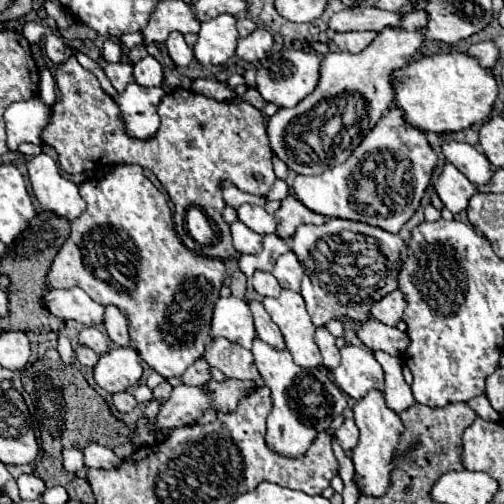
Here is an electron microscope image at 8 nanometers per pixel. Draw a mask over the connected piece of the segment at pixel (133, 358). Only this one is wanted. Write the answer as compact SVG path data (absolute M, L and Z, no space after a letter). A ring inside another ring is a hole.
M112 348L100 356L94 368L94 378L100 388L116 394L136 386L142 378L142 372L144 368L134 348Z

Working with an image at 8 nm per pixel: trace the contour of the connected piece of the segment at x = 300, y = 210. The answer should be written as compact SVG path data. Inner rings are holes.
M288 194L288 198L282 200L282 206L278 212L274 212L276 224L278 224L278 236L282 236L284 240L292 238L296 228L302 224L324 224L330 218L324 218L322 214L316 214L312 210L308 210L294 194Z

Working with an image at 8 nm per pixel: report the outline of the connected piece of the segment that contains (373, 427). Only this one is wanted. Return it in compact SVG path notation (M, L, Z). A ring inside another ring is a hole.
M370 390L356 406L354 406L354 420L360 428L360 440L354 448L352 462L354 462L354 482L364 496L384 496L390 486L390 474L394 470L394 454L404 430L398 414L394 414L386 402L382 392Z

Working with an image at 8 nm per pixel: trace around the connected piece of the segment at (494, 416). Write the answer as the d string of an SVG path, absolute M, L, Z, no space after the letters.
M484 394L472 398L468 404L470 404L472 410L474 410L480 418L484 418L486 422L498 422L498 420L500 420L500 414L490 406L490 402L488 402L488 398L486 398Z

